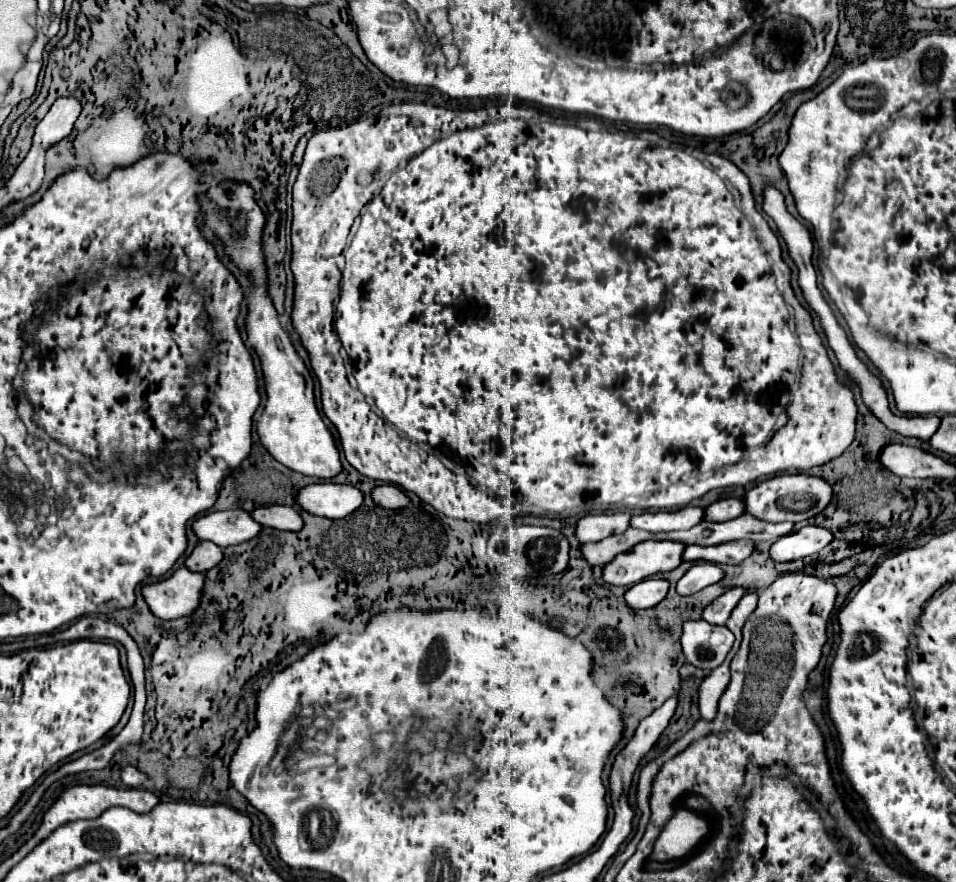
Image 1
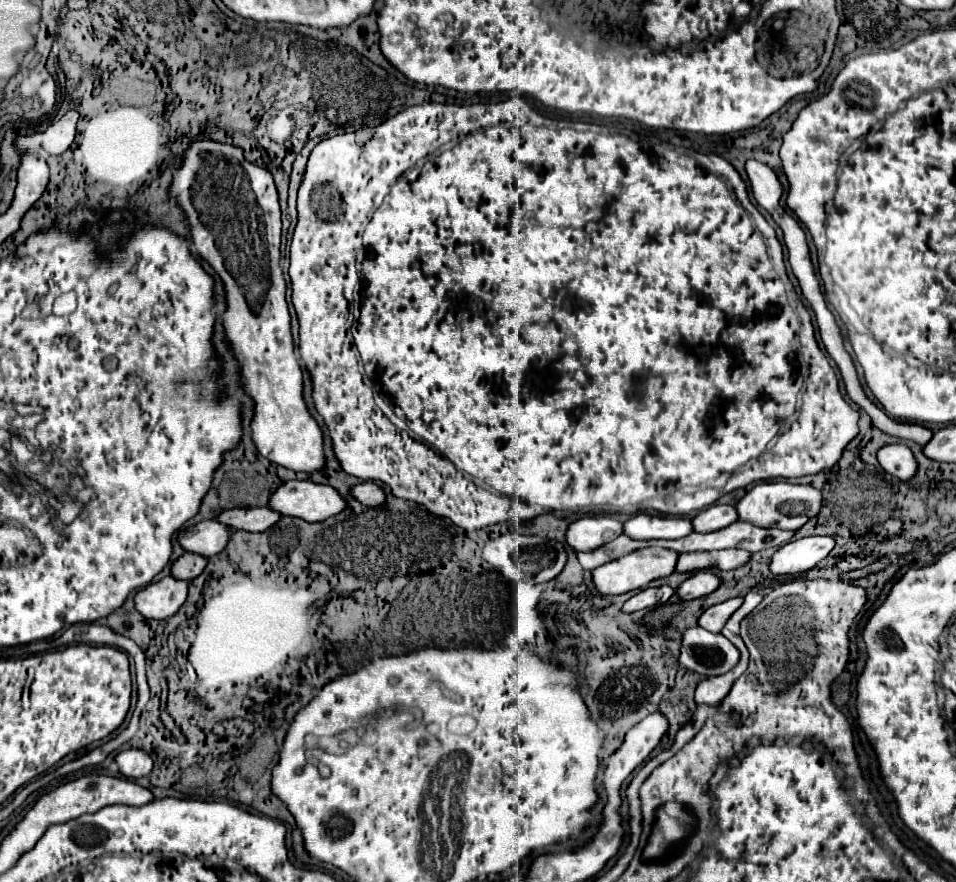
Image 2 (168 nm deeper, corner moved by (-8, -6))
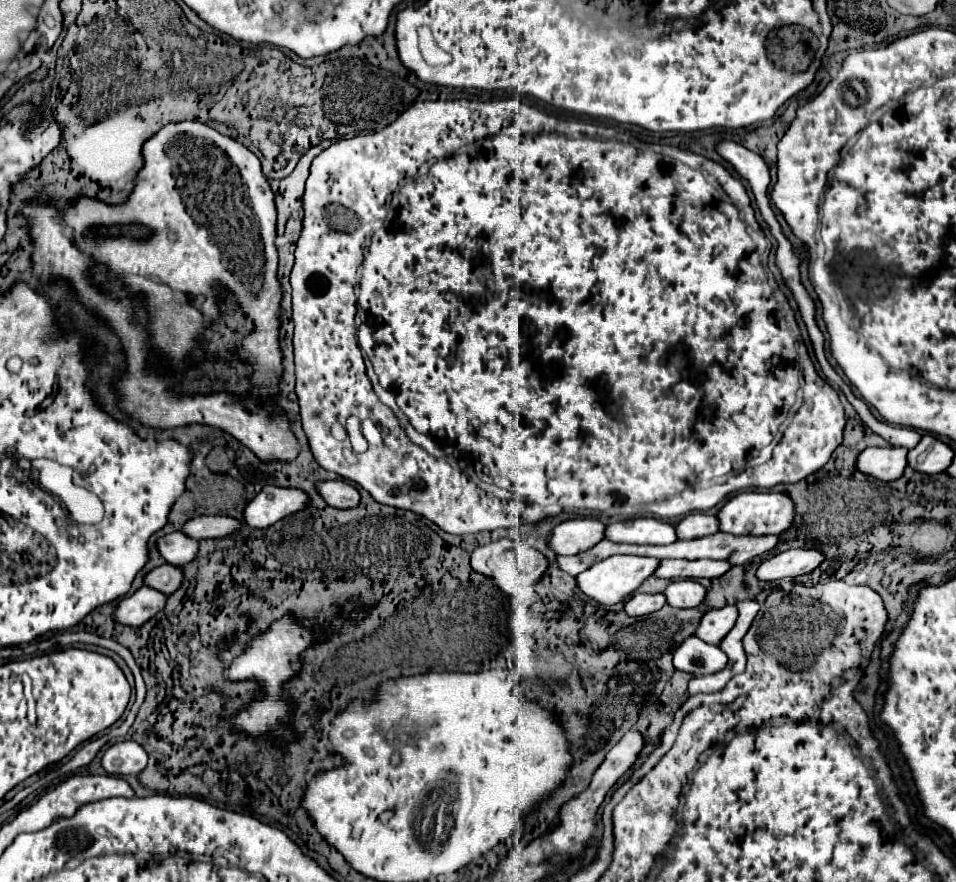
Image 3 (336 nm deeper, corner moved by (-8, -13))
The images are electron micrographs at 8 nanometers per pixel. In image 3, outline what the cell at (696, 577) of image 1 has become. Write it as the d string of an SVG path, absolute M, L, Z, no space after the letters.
M690 579L672 581L664 591L668 605L672 607L698 607L706 595L706 589Z

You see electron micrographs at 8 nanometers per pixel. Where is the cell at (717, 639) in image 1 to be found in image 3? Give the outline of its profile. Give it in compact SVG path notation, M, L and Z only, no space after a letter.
M688 637L674 651L674 667L678 671L686 671L692 675L710 675L718 673L726 667L728 657L718 645L710 645L698 637Z

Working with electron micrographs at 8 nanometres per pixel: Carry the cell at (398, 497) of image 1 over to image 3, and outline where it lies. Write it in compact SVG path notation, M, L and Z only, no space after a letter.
M318 481L316 491L322 495L322 499L330 507L338 509L350 509L360 503L360 493L356 487L352 487L346 481Z

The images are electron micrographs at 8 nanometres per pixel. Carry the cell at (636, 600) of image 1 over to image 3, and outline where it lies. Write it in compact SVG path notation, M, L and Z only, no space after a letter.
M634 593L626 603L624 603L624 611L628 615L648 615L654 613L658 609L662 609L666 605L666 597L662 593L656 595L646 595L646 593Z

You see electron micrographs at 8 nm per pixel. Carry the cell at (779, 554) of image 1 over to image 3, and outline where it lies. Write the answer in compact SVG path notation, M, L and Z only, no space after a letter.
M790 549L762 561L762 565L756 571L756 577L762 581L798 577L814 571L822 561L824 555L818 549Z

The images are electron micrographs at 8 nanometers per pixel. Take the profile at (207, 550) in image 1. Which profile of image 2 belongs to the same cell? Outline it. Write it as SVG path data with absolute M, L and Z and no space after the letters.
M186 552L172 564L172 576L180 580L194 580L202 574L202 568L206 568L206 556L198 556L194 552Z

